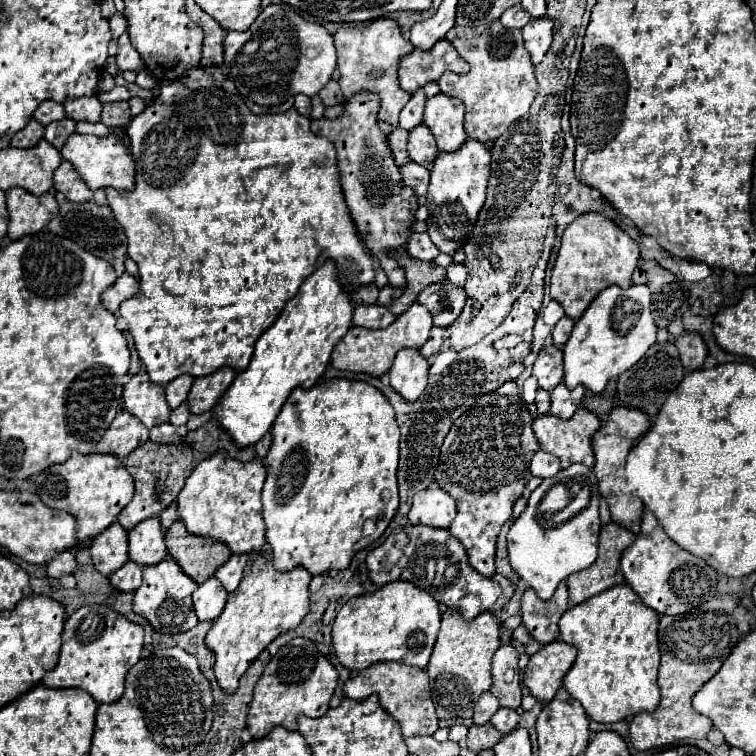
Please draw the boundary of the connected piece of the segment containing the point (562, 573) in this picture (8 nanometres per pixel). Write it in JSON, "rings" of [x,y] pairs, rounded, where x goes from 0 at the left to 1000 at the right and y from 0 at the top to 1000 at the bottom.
{"rings":[[[757,615],[751,620],[743,620],[738,628],[720,634],[714,644],[709,644],[701,657],[696,673],[688,679],[688,684],[677,692],[672,702],[672,742],[680,758],[698,771],[709,782],[714,792],[728,792],[735,782],[735,774],[746,769],[754,758],[770,755],[780,750],[788,742],[791,734],[791,702],[794,702],[794,687],[791,687],[791,644],[780,644],[780,663],[775,671],[767,671],[754,679],[754,668],[746,676],[720,681],[712,676],[712,668],[717,657],[733,644],[733,642],[778,642],[778,636],[788,636],[780,618],[772,615]]]}

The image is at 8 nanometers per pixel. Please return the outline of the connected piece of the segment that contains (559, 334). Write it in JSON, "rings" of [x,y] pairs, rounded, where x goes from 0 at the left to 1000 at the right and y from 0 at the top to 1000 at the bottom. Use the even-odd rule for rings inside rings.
{"rings":[[[743,419],[735,430],[733,430],[733,438],[730,438],[730,451],[733,456],[746,456],[757,440],[757,433],[759,433],[759,422],[754,419]]]}

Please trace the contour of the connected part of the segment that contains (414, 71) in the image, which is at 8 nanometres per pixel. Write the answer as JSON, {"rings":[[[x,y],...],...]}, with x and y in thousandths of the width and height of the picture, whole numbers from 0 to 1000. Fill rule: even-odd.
{"rings":[[[582,52],[566,67],[548,65],[545,70],[534,73],[526,86],[526,102],[532,118],[548,123],[550,118],[561,115],[561,110],[579,107],[587,94],[619,97],[619,91],[622,86],[606,73],[603,62],[593,52]]]}

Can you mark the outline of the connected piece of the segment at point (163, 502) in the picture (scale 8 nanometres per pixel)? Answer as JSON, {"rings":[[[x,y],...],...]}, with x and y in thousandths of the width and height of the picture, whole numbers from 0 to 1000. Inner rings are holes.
{"rings":[[[193,583],[190,589],[180,591],[169,604],[164,604],[164,615],[169,626],[177,631],[180,649],[175,663],[156,679],[156,692],[167,702],[172,702],[185,689],[196,684],[209,684],[212,676],[220,673],[233,660],[233,655],[243,644],[249,626],[254,626],[257,620],[257,602],[254,602],[254,594],[246,589],[230,589],[230,586],[220,589],[220,586]]]}

